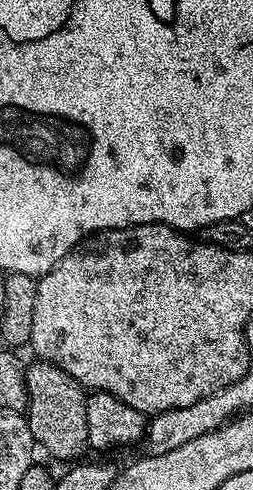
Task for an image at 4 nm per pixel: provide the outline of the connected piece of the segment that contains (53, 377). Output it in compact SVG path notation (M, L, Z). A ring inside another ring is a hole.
M38 359L37 364L29 364L25 369L25 385L29 395L27 419L38 449L46 448L57 460L77 462L89 448L87 438L86 389L77 383L71 374L64 372L58 364Z

